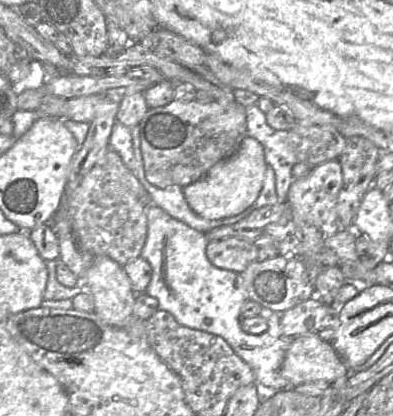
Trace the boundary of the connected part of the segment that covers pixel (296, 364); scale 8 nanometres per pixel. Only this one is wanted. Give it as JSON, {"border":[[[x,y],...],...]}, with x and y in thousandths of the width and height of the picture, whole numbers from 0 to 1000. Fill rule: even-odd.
{"border":[[[802,803],[740,813],[715,880],[715,901],[743,930],[807,916],[845,923],[888,899],[888,882],[845,822]]]}

